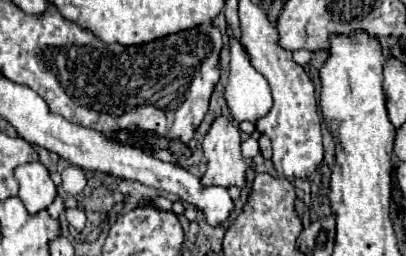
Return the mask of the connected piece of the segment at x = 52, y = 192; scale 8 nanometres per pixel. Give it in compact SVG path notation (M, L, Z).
M28 162L16 168L16 180L20 184L18 198L24 202L30 214L46 210L56 198L56 186L42 162Z

